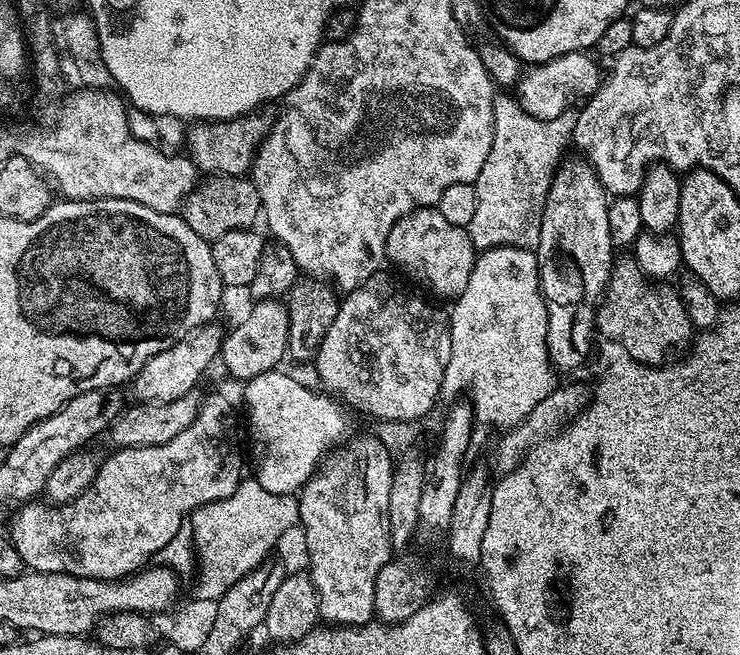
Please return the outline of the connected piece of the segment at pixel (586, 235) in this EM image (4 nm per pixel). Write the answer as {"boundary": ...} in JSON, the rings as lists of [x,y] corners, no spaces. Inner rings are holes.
{"boundary":[[[583,158],[575,159],[565,159],[552,175],[552,185],[546,194],[546,206],[542,214],[542,230],[534,250],[540,271],[540,293],[544,296],[548,311],[548,359],[560,374],[582,367],[584,359],[592,352],[592,336],[597,335],[596,310],[604,298],[604,289],[608,286],[614,263],[608,217],[610,194],[602,186],[591,164]]]}

